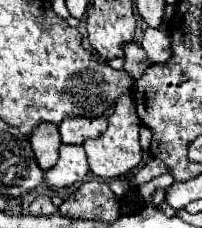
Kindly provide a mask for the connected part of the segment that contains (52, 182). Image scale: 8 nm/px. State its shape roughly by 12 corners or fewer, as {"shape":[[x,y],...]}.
{"shape":[[60,146],[56,166],[44,172],[50,188],[70,188],[84,180],[84,148]]}

